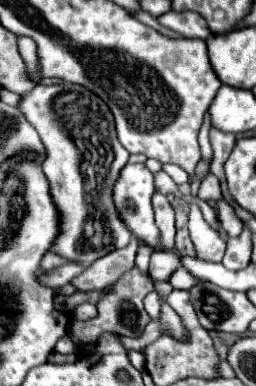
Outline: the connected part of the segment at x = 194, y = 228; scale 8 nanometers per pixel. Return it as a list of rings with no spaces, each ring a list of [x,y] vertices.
[[[190,202],[188,230],[190,230],[192,244],[196,248],[196,258],[206,260],[206,262],[222,262],[222,256],[224,256],[224,250],[226,250],[226,242],[218,236],[218,232],[214,232],[206,224],[206,220],[202,218],[200,208],[194,202]]]

